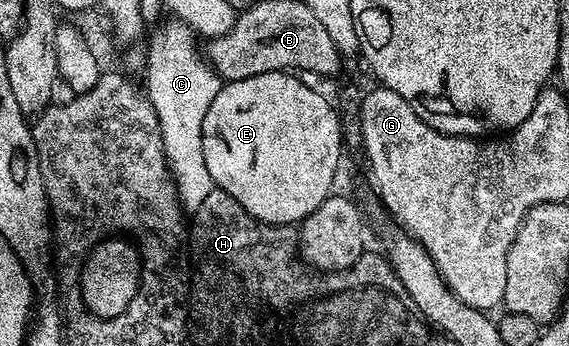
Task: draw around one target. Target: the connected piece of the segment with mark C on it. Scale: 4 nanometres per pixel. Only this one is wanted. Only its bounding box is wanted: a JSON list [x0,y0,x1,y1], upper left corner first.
[146,21,222,213]

